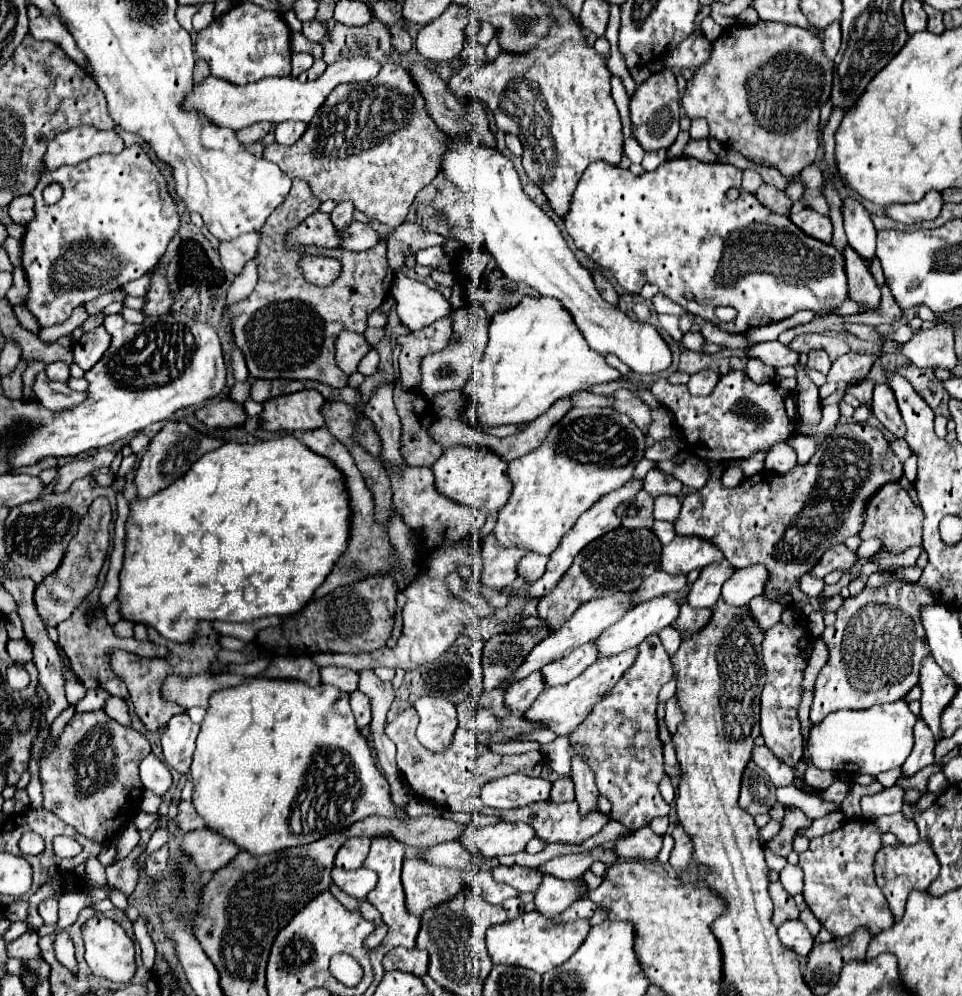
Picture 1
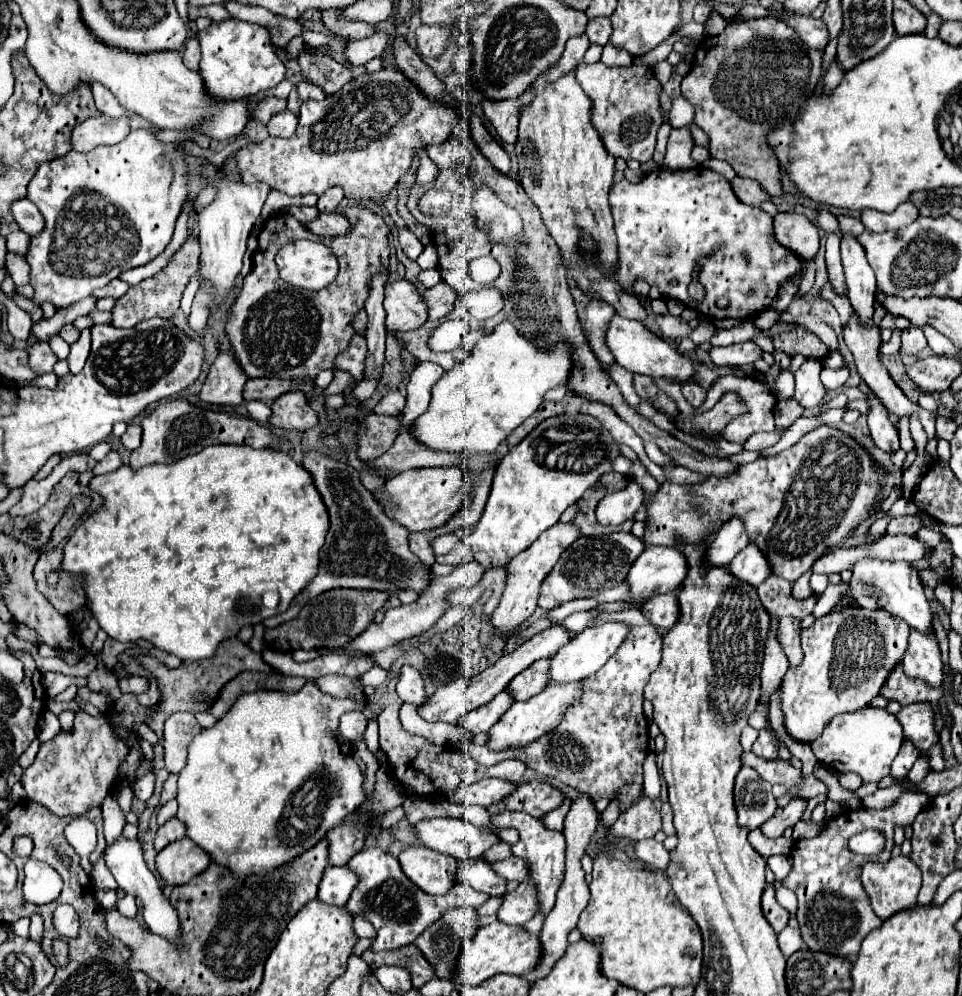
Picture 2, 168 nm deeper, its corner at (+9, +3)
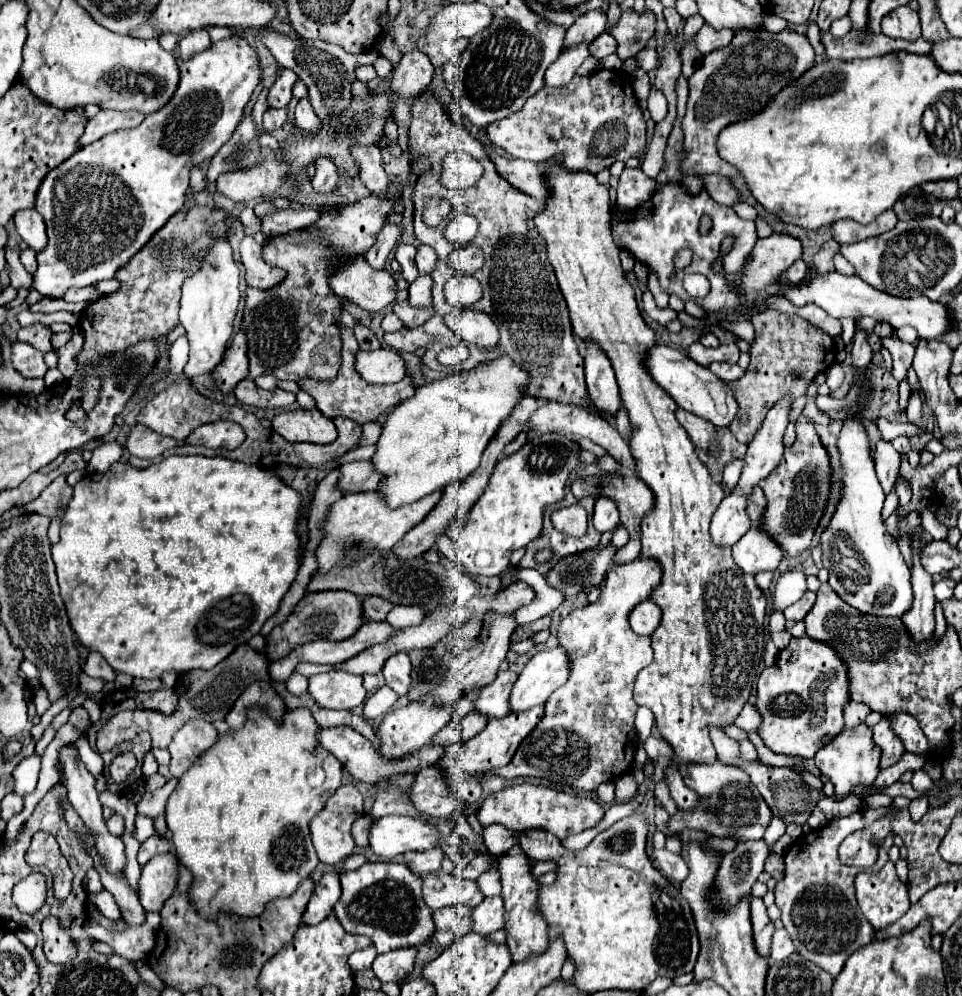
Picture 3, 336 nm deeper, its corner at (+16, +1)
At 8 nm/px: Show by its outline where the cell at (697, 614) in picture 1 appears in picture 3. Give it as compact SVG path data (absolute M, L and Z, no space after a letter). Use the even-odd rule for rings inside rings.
M644 600L630 612L630 626L636 634L650 636L658 628L660 618L662 618L660 606L656 606L656 602L652 600Z

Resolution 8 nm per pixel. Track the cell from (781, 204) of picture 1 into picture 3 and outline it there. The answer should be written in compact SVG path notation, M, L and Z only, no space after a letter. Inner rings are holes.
M708 174L704 186L718 204L734 206L740 202L740 192L734 188L734 184L728 178L720 178L720 174Z

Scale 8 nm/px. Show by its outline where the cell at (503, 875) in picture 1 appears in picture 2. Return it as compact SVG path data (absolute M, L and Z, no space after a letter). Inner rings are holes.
M485 860L473 862L467 868L457 868L453 880L467 882L473 890L485 892L489 896L503 896L505 884L507 884L507 880L503 880L501 876L495 876L491 872L491 866Z

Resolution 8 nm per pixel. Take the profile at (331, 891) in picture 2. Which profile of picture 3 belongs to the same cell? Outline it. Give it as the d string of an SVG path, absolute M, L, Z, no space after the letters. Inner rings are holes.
M328 872L322 876L322 880L316 884L314 894L308 902L308 908L304 912L304 922L318 924L326 916L332 914L332 906L340 898L340 880L338 872Z

